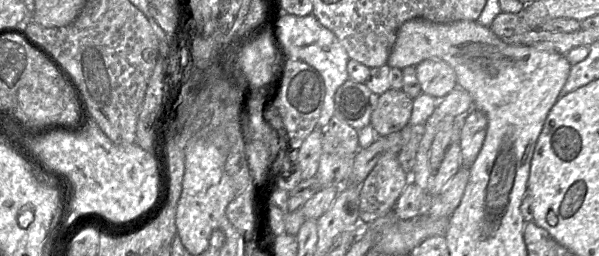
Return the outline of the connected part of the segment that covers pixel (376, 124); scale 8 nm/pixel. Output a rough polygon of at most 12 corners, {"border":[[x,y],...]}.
{"border":[[390,88],[378,98],[371,125],[378,136],[409,125],[413,99]]}

